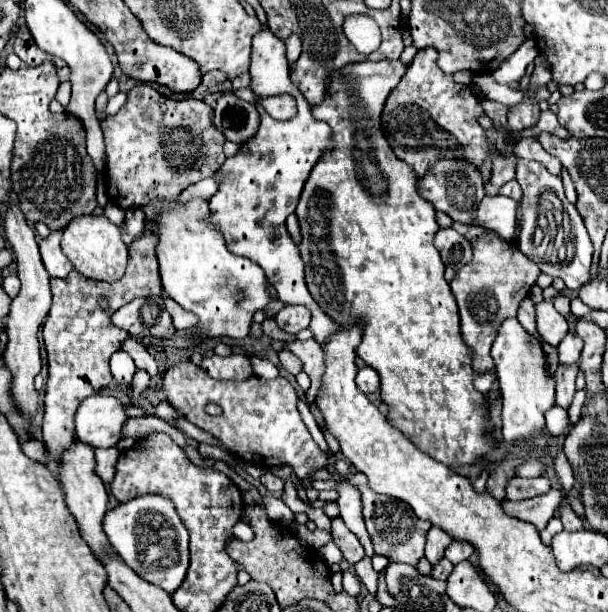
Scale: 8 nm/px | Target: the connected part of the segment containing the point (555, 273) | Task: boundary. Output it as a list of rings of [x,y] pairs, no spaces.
[[[518,159],[516,181],[522,187],[522,231],[518,237],[518,249],[532,259],[542,273],[550,277],[560,277],[568,289],[580,289],[590,281],[590,261],[592,261],[592,241],[584,227],[584,221],[576,207],[566,199],[562,179],[548,173],[548,169],[538,161]]]

